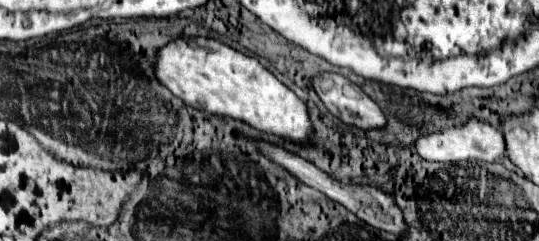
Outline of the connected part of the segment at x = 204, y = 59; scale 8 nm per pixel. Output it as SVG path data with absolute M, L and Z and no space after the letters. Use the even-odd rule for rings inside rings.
M196 36L192 40L190 38L170 40L166 46L156 50L154 76L174 96L182 98L182 102L192 106L192 108L206 110L206 112L212 112L212 114L232 116L232 118L248 122L256 130L286 136L286 138L290 138L294 142L304 142L312 134L312 124L310 124L308 110L306 110L304 102L290 88L286 88L272 72L268 72L256 58L250 58L250 56L230 48L220 40L202 38L202 36Z

